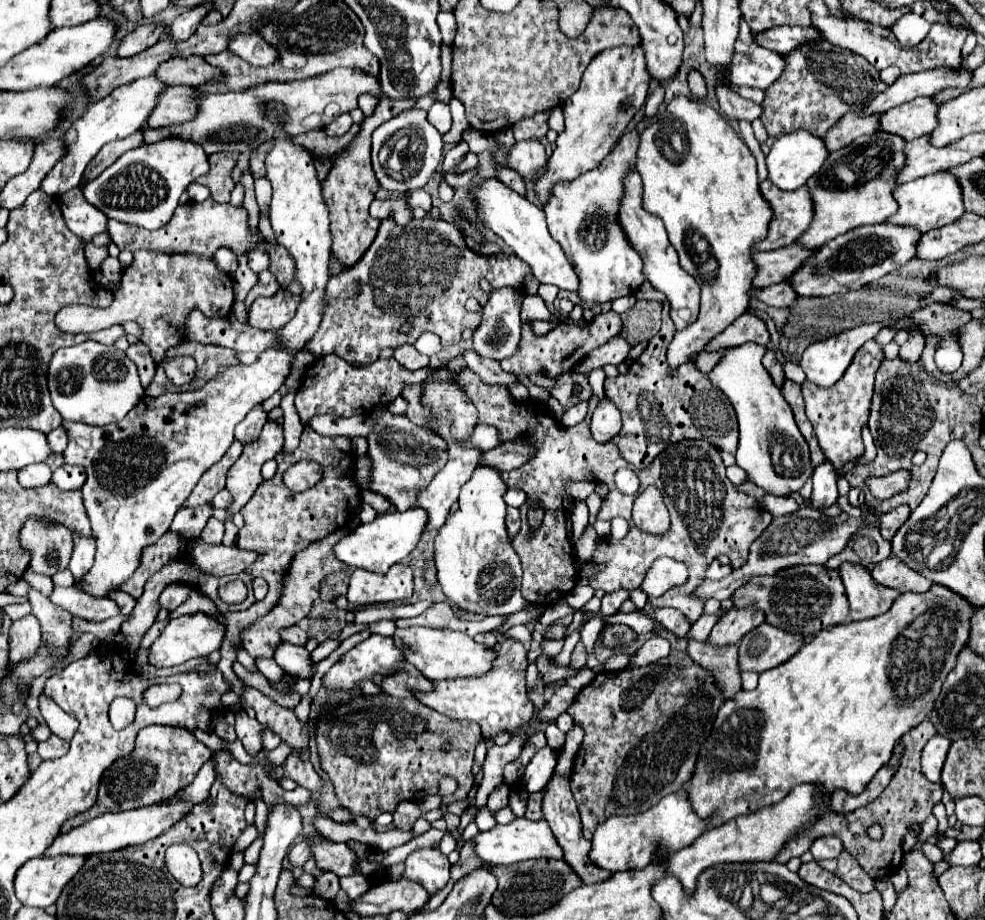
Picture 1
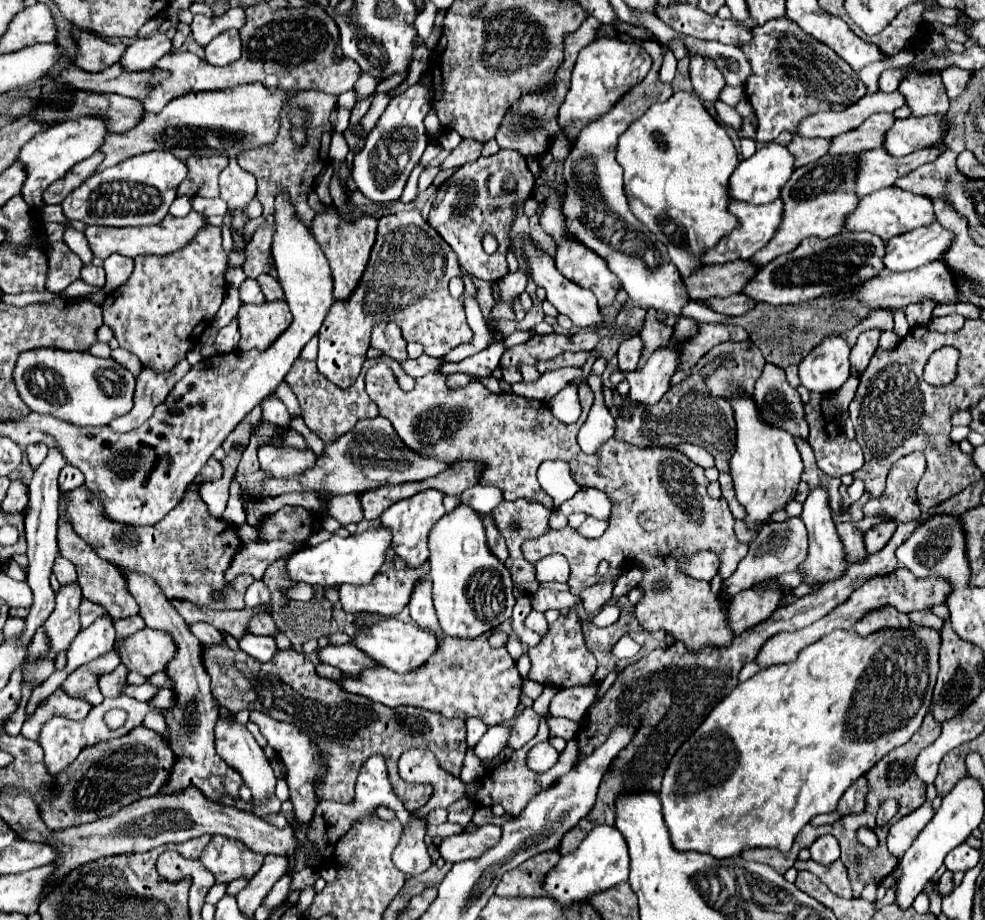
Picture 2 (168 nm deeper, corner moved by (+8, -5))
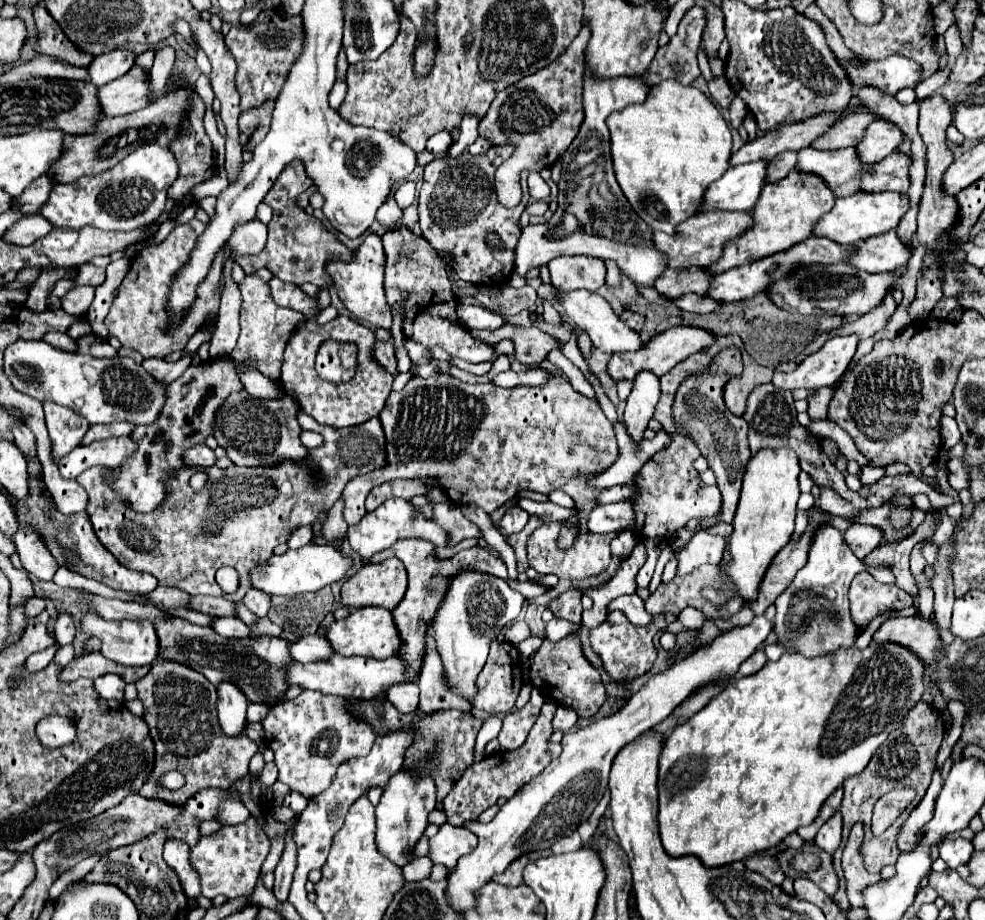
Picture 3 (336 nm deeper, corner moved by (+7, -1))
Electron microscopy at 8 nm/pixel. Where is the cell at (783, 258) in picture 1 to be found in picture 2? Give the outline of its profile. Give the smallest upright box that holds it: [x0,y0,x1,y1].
[682,260,756,300]

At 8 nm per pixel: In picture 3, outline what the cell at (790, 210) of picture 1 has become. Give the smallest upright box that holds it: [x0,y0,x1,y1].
[653,210,753,268]

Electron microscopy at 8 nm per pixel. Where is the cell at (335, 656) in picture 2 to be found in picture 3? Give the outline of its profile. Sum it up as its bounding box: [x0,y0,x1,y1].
[291,634,335,664]

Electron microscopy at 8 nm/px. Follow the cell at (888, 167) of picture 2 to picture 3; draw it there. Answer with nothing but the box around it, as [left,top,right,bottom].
[797,148,871,198]

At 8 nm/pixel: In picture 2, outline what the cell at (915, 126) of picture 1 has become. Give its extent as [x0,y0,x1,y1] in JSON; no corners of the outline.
[828,112,894,156]

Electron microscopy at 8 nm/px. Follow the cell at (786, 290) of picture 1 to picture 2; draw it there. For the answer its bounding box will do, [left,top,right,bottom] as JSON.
[704,294,754,316]

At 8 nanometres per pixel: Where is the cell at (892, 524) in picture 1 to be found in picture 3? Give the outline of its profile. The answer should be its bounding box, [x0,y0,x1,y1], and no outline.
[845,524,883,560]

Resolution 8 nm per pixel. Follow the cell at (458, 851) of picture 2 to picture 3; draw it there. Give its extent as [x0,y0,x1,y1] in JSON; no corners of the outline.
[431,824,477,868]

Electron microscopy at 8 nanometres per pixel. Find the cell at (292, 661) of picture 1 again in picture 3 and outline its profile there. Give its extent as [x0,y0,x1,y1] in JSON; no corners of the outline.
[213,618,253,638]

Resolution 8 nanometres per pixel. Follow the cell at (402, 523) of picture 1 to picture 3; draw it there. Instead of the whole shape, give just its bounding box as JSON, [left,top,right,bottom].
[251,542,353,596]

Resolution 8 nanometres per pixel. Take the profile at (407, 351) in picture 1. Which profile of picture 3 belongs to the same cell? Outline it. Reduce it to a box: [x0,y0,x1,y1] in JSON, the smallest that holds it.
[325,234,393,330]

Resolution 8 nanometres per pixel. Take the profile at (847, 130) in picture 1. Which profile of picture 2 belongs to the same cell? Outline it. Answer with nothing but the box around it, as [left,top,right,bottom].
[788,136,830,168]

